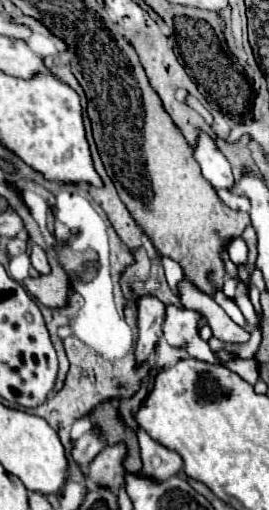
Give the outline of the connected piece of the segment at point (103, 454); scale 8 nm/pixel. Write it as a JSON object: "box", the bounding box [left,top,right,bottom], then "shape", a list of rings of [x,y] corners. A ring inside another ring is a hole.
{"box":[89,444,127,492],"shape":[[[115,444],[115,446],[105,446],[95,460],[89,464],[89,478],[93,484],[101,488],[109,488],[111,492],[117,492],[123,486],[123,456],[127,448],[125,444]]]}

